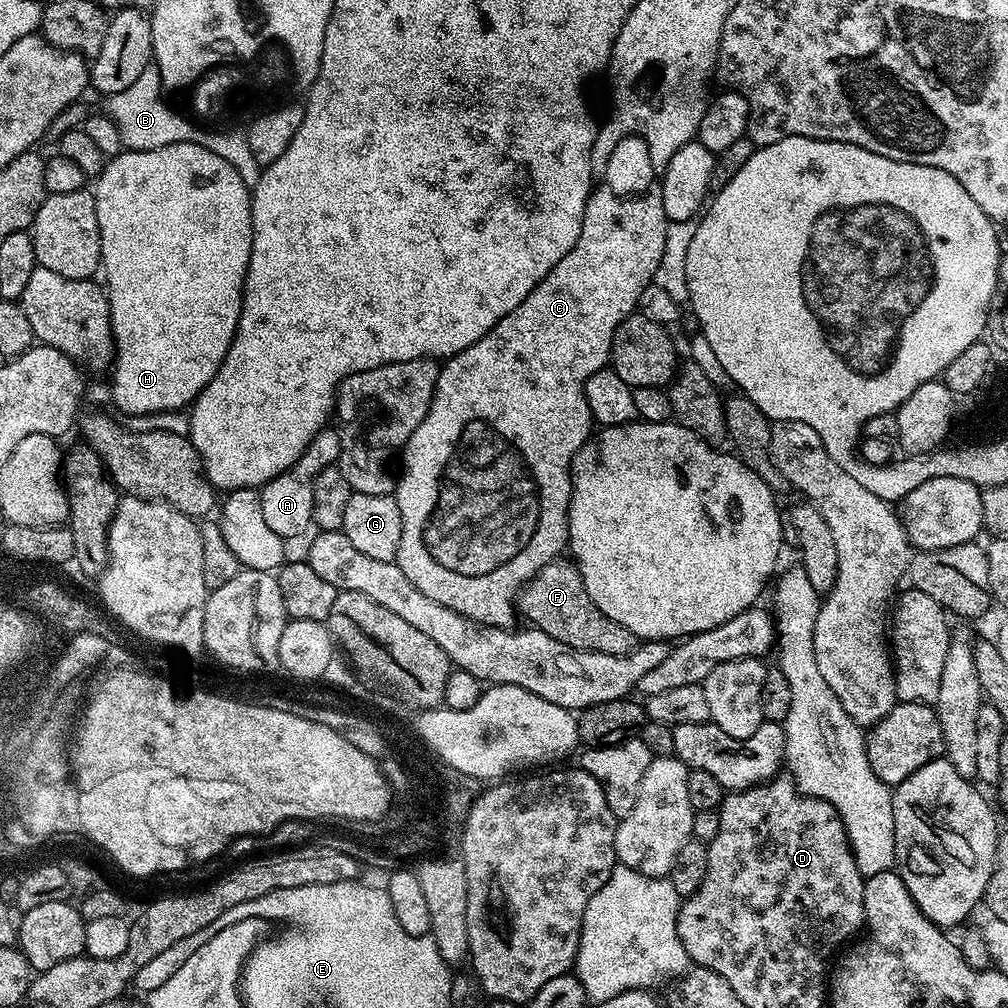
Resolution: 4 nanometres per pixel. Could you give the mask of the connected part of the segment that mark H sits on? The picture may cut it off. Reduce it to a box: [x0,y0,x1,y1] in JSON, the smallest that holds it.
[94,142,252,416]

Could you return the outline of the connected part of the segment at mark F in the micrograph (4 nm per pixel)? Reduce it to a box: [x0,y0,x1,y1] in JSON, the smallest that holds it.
[518,558,638,656]

